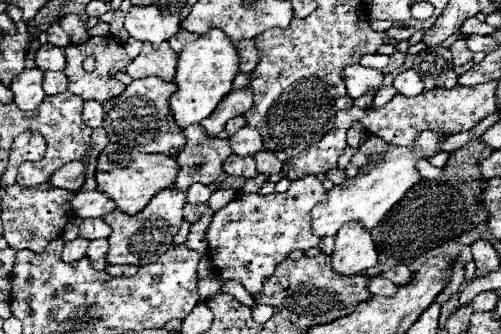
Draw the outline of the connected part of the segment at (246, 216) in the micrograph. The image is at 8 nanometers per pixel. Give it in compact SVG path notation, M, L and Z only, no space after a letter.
M308 174L290 182L284 194L246 194L220 208L208 226L208 258L222 280L238 280L250 294L260 294L264 280L276 270L288 252L318 246L320 238L310 232L310 210L326 198L324 184Z

